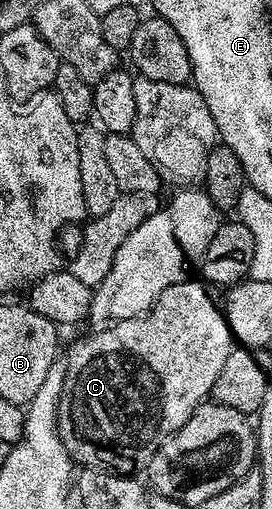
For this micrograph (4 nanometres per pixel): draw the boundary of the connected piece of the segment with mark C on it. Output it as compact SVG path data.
M189 277L183 283L171 285L156 299L153 308L142 315L140 319L119 319L102 326L100 329L94 330L97 331L94 335L79 340L70 349L69 359L67 358L65 363L65 393L63 406L59 412L59 430L63 445L69 456L73 458L74 464L80 465L82 468L98 467L100 471L112 471L118 475L144 472L149 466L151 457L159 449L159 445L163 445L163 441L167 441L167 437L174 435L189 420L191 413L195 413L195 409L210 398L215 385L215 377L219 377L219 372L223 370L227 357L235 350L235 340L229 328L229 322L225 319L224 310L219 306L218 300L217 303L213 300L212 293L214 294L214 292L204 282L194 279Z

